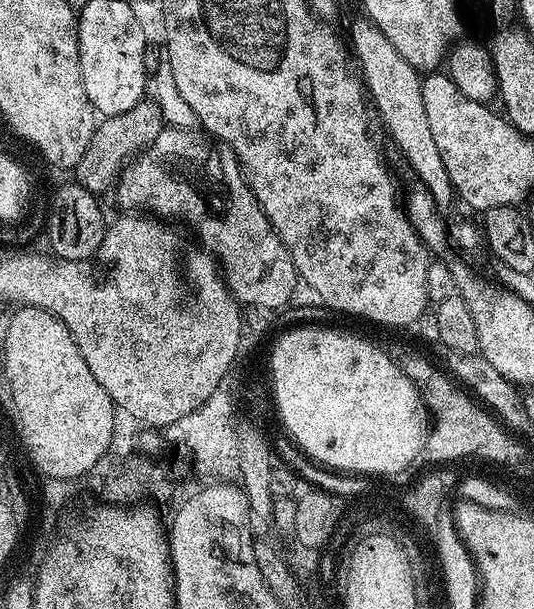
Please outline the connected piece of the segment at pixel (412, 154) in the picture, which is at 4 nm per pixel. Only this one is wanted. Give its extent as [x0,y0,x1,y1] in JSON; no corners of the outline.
[348,17,456,209]

